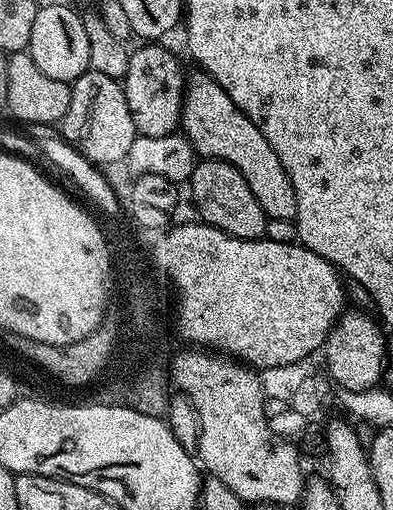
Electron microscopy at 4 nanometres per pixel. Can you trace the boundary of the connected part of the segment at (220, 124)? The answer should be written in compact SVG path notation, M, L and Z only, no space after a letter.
M197 72L185 83L180 129L202 159L217 158L220 162L237 166L251 192L255 192L255 200L259 200L269 218L296 219L297 201L293 185L279 156L275 156L275 148L267 144L263 132L251 124L247 115L233 103L231 96L219 88L217 81L204 72Z

